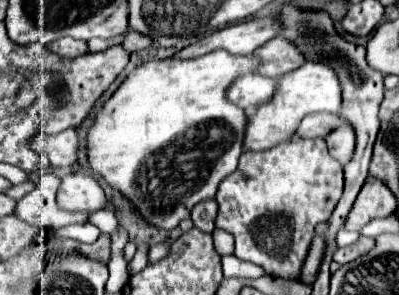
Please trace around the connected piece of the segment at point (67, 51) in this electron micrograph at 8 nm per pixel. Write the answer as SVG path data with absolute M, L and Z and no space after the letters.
M62 38L58 42L52 42L50 50L62 58L76 58L88 52L88 44L82 40L74 40L74 38Z

